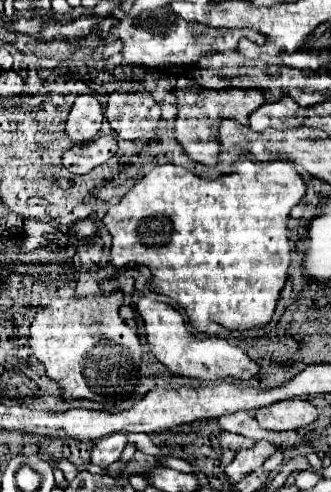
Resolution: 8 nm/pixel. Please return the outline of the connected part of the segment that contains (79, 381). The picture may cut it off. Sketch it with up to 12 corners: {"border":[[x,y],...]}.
{"border":[[124,295],[54,299],[30,347],[64,399],[138,385]]}

